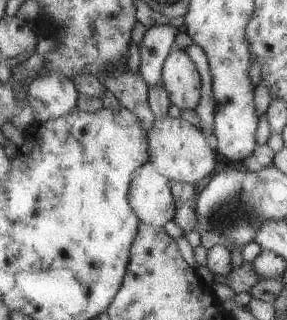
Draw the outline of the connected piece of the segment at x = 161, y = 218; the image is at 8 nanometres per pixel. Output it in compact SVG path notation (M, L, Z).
M146 162L134 170L128 200L139 222L164 227L176 215L171 180Z

